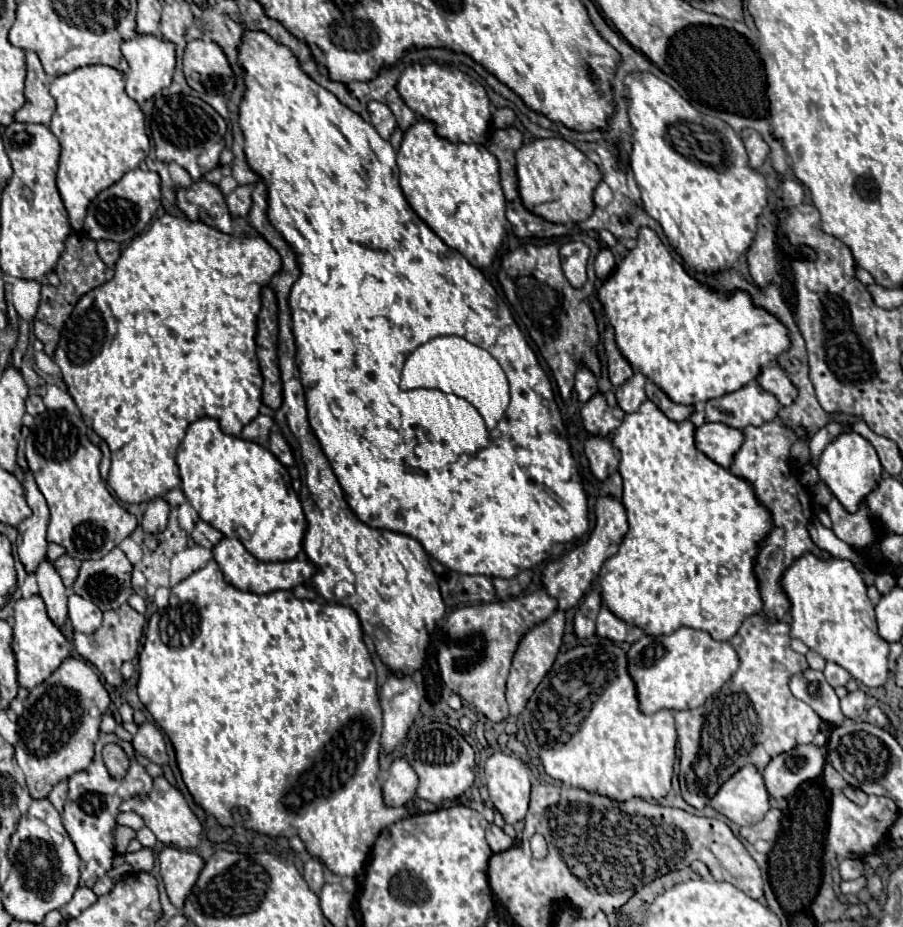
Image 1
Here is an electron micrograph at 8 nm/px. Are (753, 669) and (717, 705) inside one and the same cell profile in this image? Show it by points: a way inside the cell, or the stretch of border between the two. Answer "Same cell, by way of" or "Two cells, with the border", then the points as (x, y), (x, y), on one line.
Same cell, by way of (746, 677)

